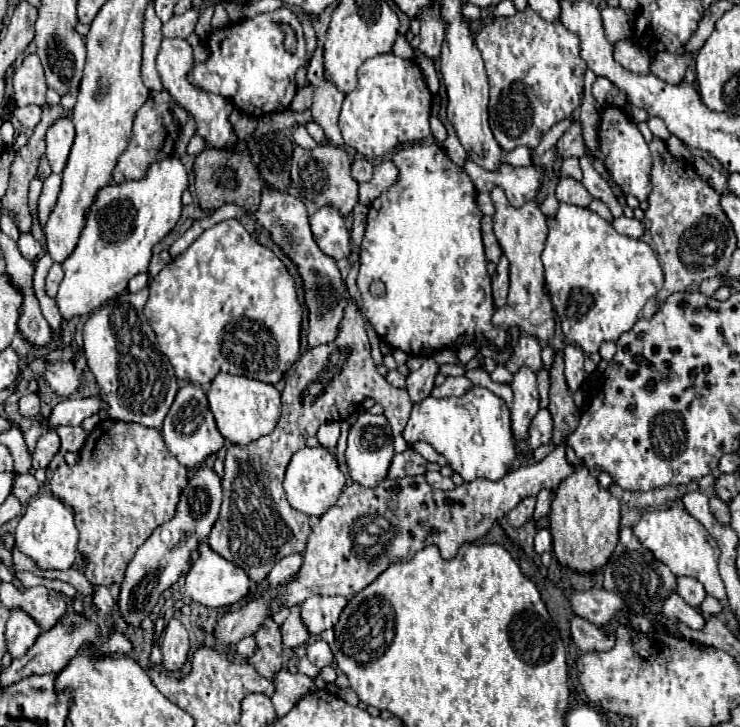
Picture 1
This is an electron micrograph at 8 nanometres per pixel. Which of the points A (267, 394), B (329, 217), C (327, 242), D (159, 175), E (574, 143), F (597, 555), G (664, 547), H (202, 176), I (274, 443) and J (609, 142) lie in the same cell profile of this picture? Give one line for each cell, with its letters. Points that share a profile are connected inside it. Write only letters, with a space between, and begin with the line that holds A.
A
B C
D
E
F
G
H
I
J

